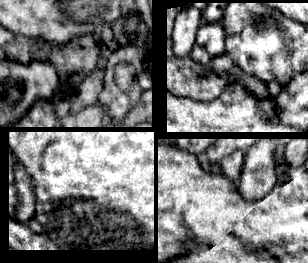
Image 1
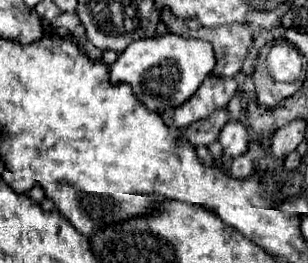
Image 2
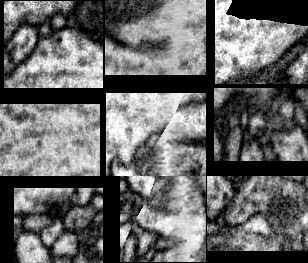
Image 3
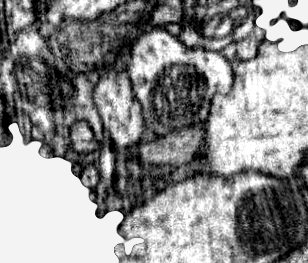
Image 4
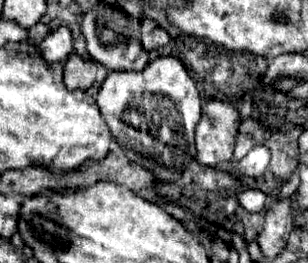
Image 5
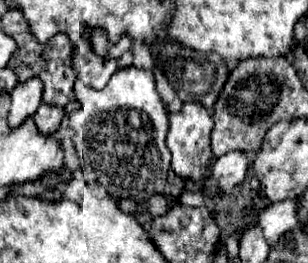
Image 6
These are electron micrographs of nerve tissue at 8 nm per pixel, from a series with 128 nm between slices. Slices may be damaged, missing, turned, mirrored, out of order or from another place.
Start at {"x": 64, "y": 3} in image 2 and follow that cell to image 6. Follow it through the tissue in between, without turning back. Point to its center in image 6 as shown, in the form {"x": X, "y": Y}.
{"x": 27, "y": 98}

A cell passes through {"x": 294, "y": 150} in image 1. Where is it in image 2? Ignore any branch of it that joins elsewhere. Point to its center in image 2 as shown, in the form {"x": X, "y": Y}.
{"x": 286, "y": 141}

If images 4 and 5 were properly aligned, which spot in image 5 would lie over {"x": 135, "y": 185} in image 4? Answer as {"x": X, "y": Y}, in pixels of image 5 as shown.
{"x": 197, "y": 204}

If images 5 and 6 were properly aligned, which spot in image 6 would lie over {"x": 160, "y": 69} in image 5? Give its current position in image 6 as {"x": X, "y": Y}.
{"x": 129, "y": 72}

